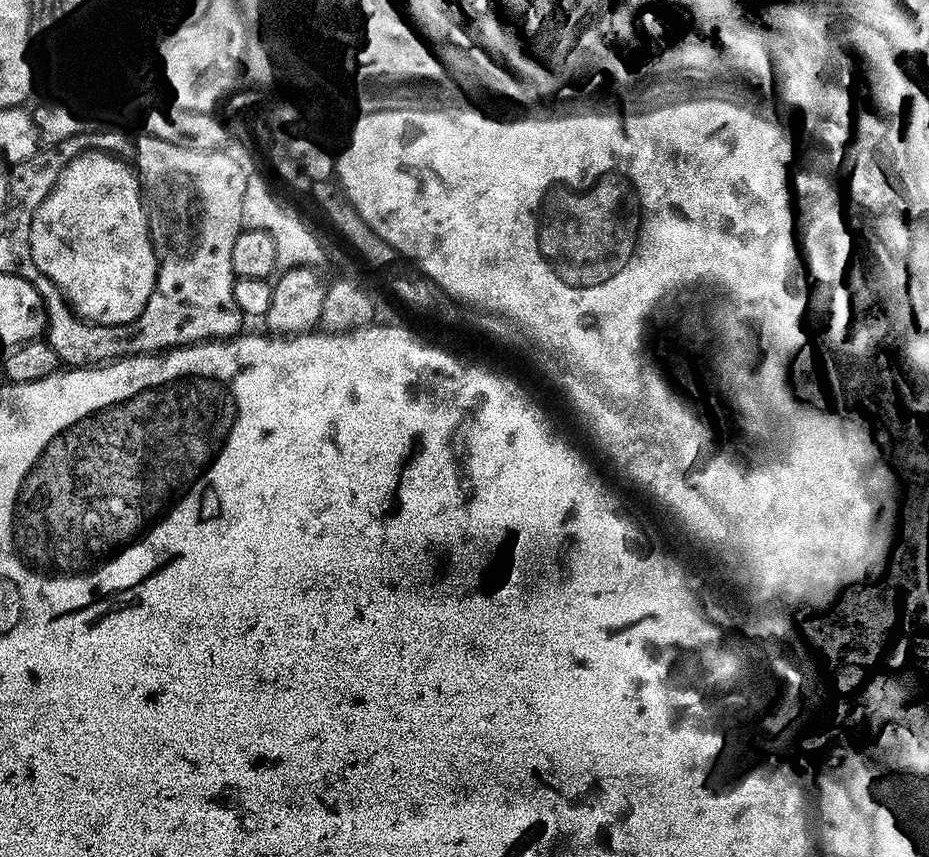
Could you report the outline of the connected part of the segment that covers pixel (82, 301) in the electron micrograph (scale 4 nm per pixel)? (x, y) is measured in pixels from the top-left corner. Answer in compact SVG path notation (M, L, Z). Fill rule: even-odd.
M98 150L93 153L82 154L82 156L78 156L75 161L67 162L62 171L57 173L57 177L53 181L53 185L49 189L48 194L44 197L43 202L39 204L38 218L35 222L35 258L42 267L38 274L40 275L44 268L52 268L52 272L47 272L44 278L50 284L54 283L60 288L64 295L63 297L67 300L72 310L85 321L112 326L128 324L139 318L144 308L152 299L160 280L158 258L152 242L150 227L152 227L152 224L148 216L147 208L144 205L143 192L140 189L140 180L134 172L130 170L129 166L116 158L107 157L106 154L102 154ZM84 264L96 264L96 268L104 268L104 276L108 276L108 284L104 284L104 296L100 296L100 304L92 304L92 280L88 280L88 288L84 288L84 292L80 292L80 288L72 288L72 280L76 280L76 276L72 276L72 272L80 272L80 268L84 268Z

